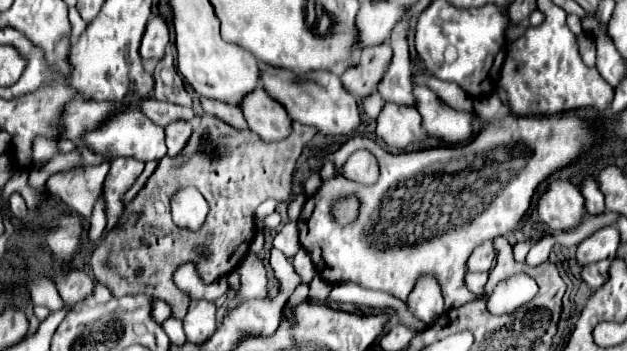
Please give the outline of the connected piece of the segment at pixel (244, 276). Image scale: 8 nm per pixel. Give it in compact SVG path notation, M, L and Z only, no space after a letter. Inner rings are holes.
M249 251L247 257L239 263L237 273L241 275L241 289L239 289L237 297L229 303L229 309L235 307L243 299L251 299L251 297L265 299L267 297L267 275L265 275L265 267L263 267L261 259L253 251Z

